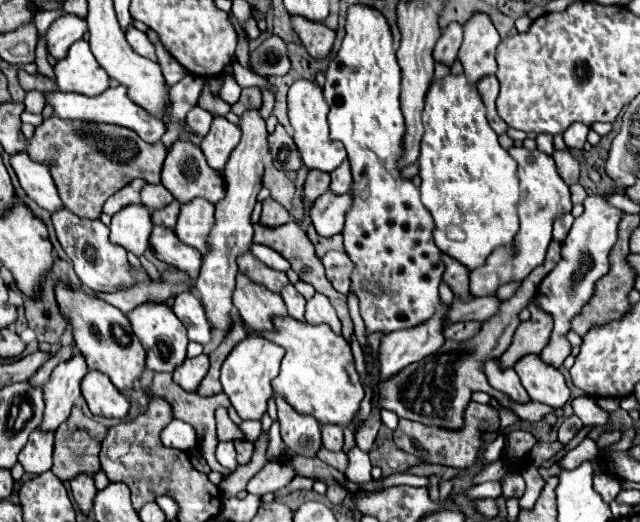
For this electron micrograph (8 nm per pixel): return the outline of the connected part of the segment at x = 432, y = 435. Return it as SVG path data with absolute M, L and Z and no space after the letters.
M470 403L464 413L464 429L460 431L446 431L440 427L426 427L420 423L412 423L408 419L400 419L398 429L394 431L394 443L406 451L416 455L424 463L436 463L436 465L448 465L448 467L472 467L480 459L480 447L482 447L482 433L478 431L480 421L498 421L498 413L492 405L480 405Z

